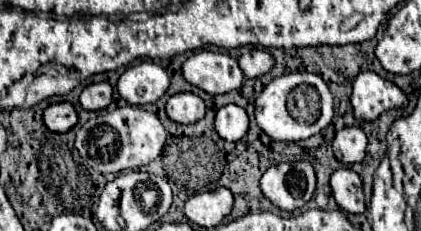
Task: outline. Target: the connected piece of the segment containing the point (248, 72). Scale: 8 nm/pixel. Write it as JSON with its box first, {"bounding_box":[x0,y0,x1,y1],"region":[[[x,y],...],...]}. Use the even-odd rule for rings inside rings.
{"bounding_box":[239,50,273,78],"region":[[[251,50],[239,56],[239,68],[247,78],[259,78],[273,68],[273,56],[267,50]]]}

